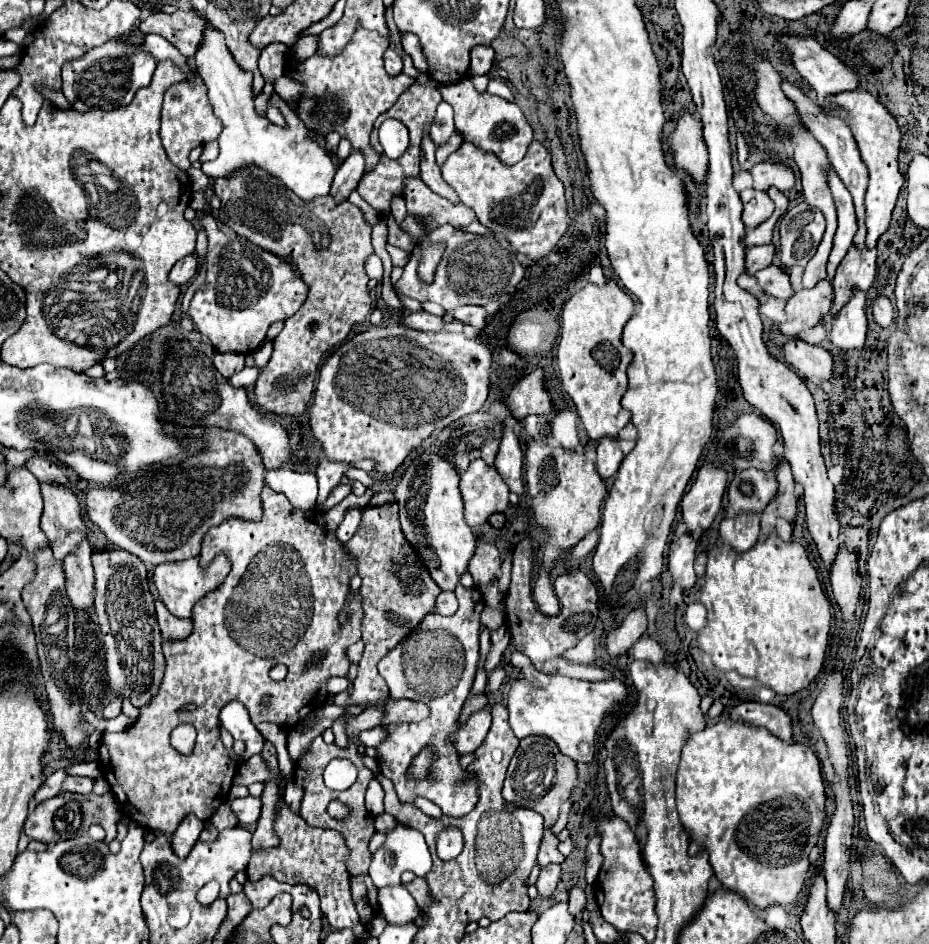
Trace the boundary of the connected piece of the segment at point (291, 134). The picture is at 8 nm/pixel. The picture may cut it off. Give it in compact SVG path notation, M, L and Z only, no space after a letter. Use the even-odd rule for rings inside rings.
M210 24L204 30L202 44L194 56L198 72L208 86L208 100L214 108L216 118L222 120L224 130L218 136L220 156L214 162L202 164L202 170L212 178L228 178L238 170L248 166L262 168L270 176L284 182L298 198L310 204L316 196L328 194L334 180L334 164L330 154L306 132L304 122L296 116L288 102L284 102L276 92L268 98L268 106L276 106L284 118L286 126L276 126L268 120L266 114L258 114L254 108L256 94L252 90L252 72L236 64L232 52L226 46L224 34L212 28Z

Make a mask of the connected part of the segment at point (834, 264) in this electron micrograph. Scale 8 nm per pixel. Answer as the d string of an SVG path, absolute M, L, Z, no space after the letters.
M830 172L830 188L832 196L836 200L836 210L838 210L838 230L834 236L834 248L828 258L828 280L832 282L832 276L842 262L842 258L848 254L848 250L854 244L854 236L858 232L858 220L852 204L852 196L846 190L846 186L840 182L836 172Z

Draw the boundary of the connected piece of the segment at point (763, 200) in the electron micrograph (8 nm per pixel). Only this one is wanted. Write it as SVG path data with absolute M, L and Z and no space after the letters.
M754 188L742 190L740 198L744 204L742 222L746 224L746 228L756 228L764 220L768 220L774 212L774 202L764 190L754 190Z

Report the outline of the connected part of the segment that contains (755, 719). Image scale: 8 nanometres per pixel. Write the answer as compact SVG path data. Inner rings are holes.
M742 702L738 704L730 718L734 720L744 720L748 724L754 726L764 726L768 728L774 736L786 740L786 742L794 742L792 740L792 718L778 706L774 704L760 704L760 702Z

